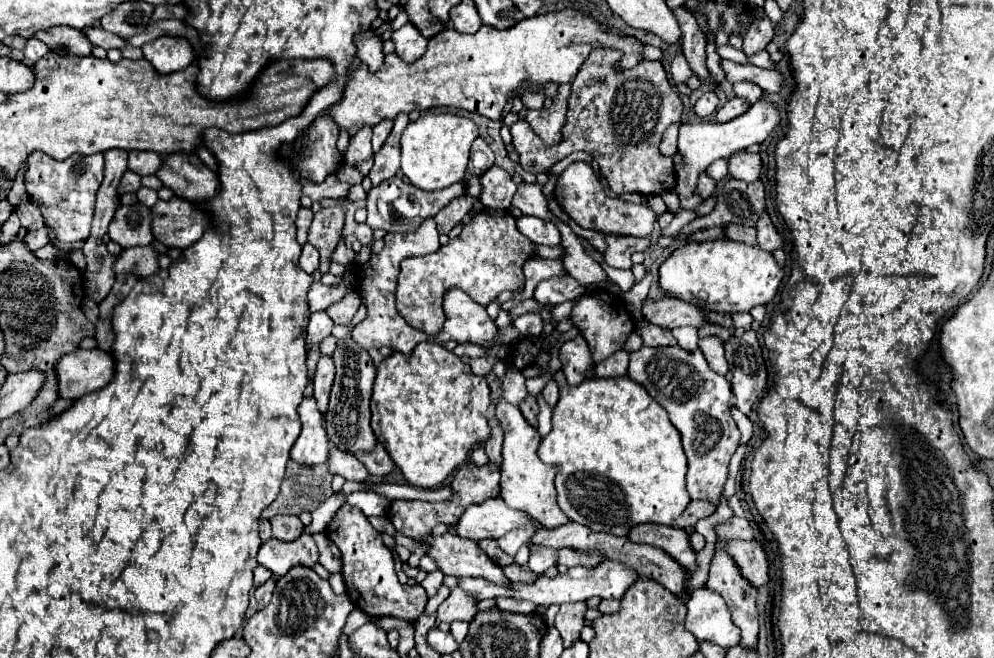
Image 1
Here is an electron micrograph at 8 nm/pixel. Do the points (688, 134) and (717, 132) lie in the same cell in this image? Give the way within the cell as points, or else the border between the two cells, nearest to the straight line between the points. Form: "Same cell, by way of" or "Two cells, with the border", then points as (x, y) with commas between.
Same cell, by way of (703, 133)

